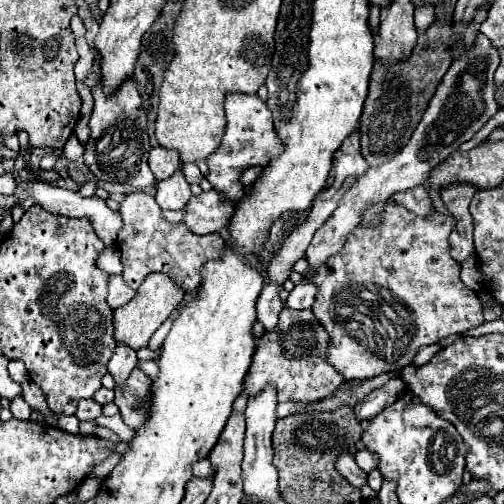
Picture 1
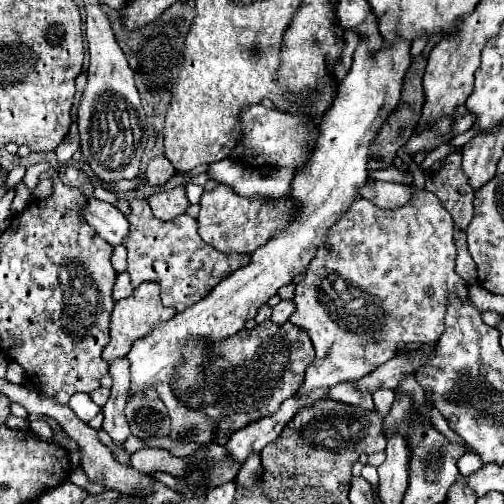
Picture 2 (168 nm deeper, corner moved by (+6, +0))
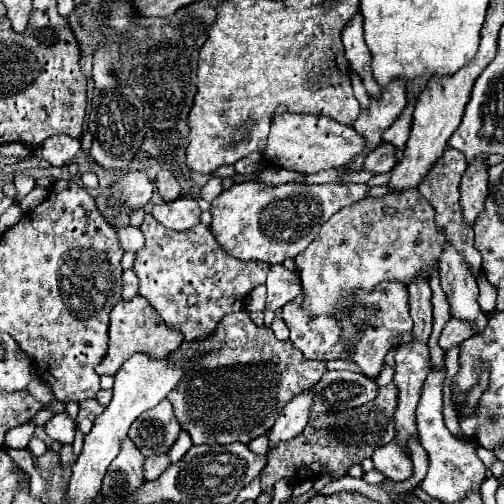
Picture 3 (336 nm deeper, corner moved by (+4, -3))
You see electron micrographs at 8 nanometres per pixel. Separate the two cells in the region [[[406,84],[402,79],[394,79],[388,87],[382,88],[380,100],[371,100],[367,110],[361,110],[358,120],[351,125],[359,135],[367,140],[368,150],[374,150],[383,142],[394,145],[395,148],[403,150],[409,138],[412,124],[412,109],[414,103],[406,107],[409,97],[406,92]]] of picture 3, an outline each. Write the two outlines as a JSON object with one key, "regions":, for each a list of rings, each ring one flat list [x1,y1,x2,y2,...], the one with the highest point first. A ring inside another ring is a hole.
{"regions":[[[394,79,388,87,382,88,380,100,371,100,367,110,361,110,358,120,351,125,367,140,368,150,374,150,383,143,386,129,404,112,409,97,402,79]],[[410,103,408,107,404,108,404,112,398,116,392,126,384,131,383,142,390,143,400,150,405,149,413,119,412,109,414,109,414,103]]]}

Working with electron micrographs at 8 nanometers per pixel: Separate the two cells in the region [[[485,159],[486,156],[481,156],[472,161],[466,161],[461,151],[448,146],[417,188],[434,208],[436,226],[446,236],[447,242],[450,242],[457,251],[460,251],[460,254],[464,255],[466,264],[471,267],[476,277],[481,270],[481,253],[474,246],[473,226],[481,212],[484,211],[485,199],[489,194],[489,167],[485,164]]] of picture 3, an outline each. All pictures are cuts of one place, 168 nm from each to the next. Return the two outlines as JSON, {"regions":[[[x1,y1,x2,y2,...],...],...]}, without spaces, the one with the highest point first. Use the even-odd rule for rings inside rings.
{"regions":[[[448,146,444,150,442,157,432,166,432,170,428,175,425,175,424,180,417,189,434,208,436,226,446,236,447,242,450,242,457,251,460,251,460,254,464,255,466,264,471,267,472,273,477,277,478,272,481,270,481,253,474,246,475,234,473,226,464,222,462,206,460,206,460,183,468,163,469,161,466,161,466,157,461,151]],[[486,156,476,157,469,161,468,167,460,183,460,206,463,219,468,225,474,226,481,212,484,211,485,199,489,194,488,166]]]}

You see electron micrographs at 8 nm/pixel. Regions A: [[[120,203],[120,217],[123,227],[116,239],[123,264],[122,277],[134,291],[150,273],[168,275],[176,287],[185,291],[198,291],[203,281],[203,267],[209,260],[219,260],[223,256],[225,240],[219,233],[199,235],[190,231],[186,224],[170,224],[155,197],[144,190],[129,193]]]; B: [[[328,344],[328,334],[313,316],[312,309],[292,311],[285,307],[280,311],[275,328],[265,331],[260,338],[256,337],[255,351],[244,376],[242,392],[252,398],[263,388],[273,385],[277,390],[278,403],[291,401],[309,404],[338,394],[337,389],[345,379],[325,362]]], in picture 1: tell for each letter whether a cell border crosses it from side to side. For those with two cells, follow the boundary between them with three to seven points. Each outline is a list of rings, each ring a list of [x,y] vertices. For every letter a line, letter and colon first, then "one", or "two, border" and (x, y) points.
A: one
B: one

